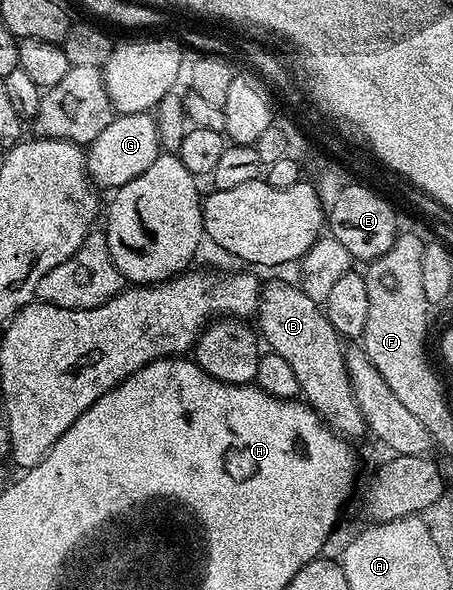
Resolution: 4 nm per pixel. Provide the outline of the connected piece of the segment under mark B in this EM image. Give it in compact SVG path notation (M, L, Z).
M266 283L257 302L255 320L268 351L279 354L279 358L284 358L291 370L295 370L304 403L315 409L338 436L354 438L366 435L367 425L353 397L353 387L347 374L346 351L341 348L342 337L338 336L325 317L322 305L307 298L307 294L296 283Z

